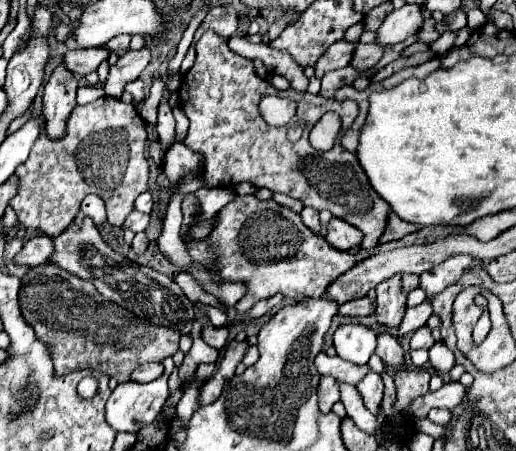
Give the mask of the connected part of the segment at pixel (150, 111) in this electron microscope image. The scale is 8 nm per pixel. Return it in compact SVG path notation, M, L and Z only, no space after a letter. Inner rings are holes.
M153 80L153 86L151 86L151 92L149 92L147 100L141 102L141 106L137 106L137 112L143 116L143 120L147 124L157 122L157 106L159 106L159 100L163 96L163 88L165 88L163 80Z

